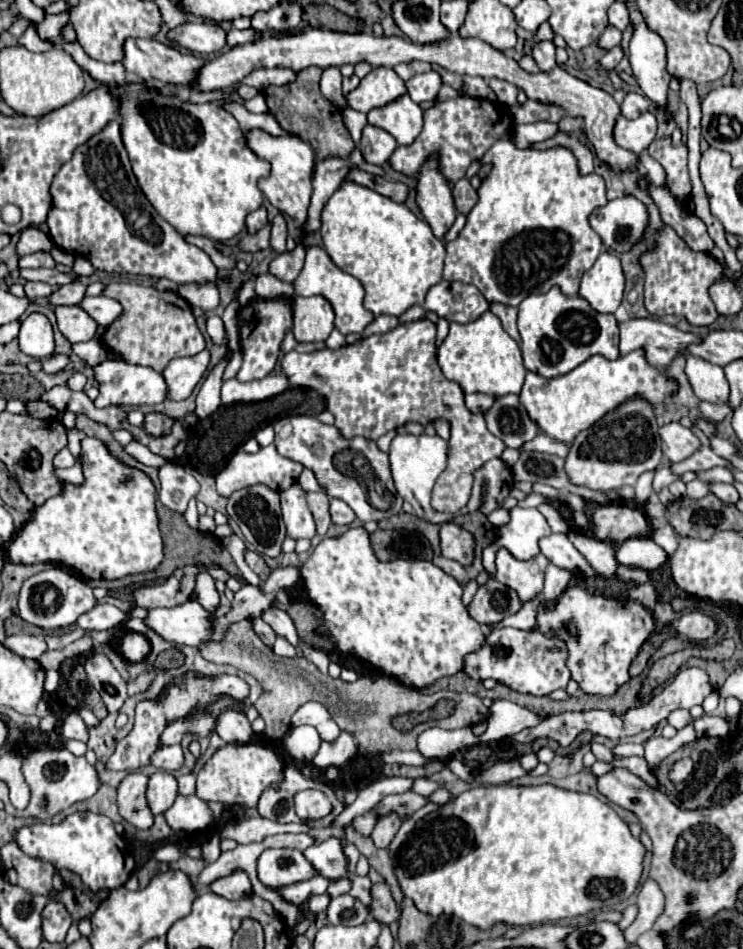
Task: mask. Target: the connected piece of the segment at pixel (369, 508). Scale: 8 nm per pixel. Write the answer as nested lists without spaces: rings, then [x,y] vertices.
[[[293,415],[275,423],[275,447],[281,455],[311,469],[321,489],[329,497],[345,501],[361,521],[381,521],[401,511],[403,499],[397,499],[389,471],[389,457],[373,439],[347,439],[335,425],[325,425],[309,415]]]

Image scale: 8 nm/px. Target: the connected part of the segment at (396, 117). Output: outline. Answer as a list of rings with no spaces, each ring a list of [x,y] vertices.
[[[407,93],[383,107],[371,109],[367,119],[371,125],[391,133],[399,145],[413,143],[423,127],[423,111]]]

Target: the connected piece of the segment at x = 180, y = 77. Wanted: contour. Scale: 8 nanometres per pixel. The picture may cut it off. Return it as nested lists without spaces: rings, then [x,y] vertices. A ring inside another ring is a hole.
[[[125,39],[123,59],[125,71],[149,81],[173,81],[175,85],[189,85],[195,69],[205,61],[193,55],[183,55],[177,49],[157,43],[155,39]]]

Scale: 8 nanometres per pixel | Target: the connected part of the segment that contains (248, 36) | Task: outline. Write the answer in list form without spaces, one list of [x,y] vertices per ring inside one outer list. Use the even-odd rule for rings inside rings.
[[[229,29],[227,31],[227,47],[235,47],[235,45],[245,45],[251,43],[253,39],[257,39],[257,33],[253,29],[247,31],[239,31],[239,29]]]

